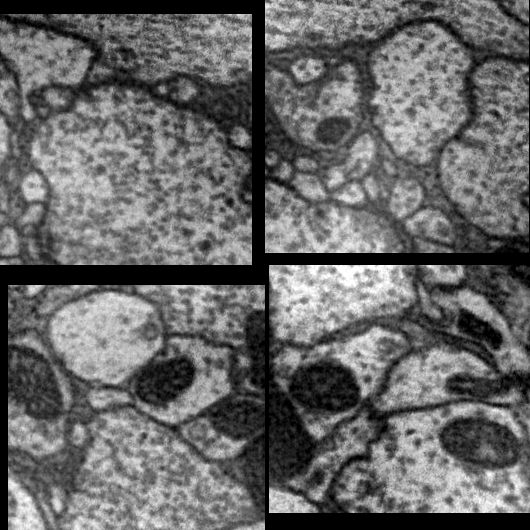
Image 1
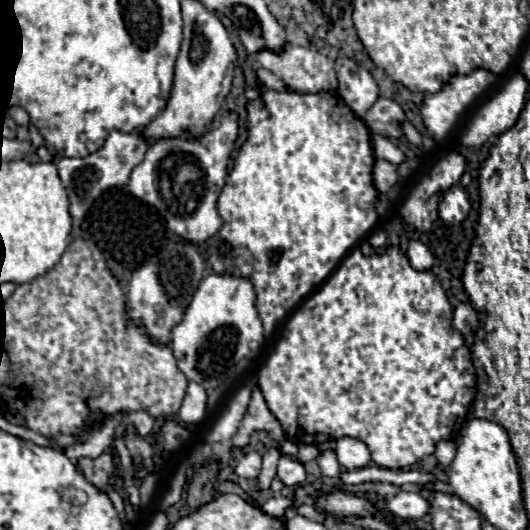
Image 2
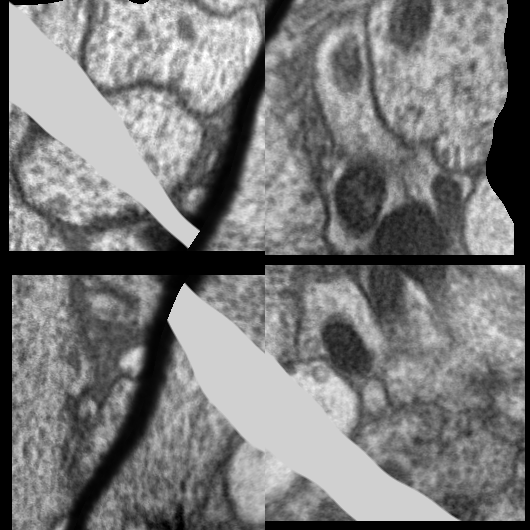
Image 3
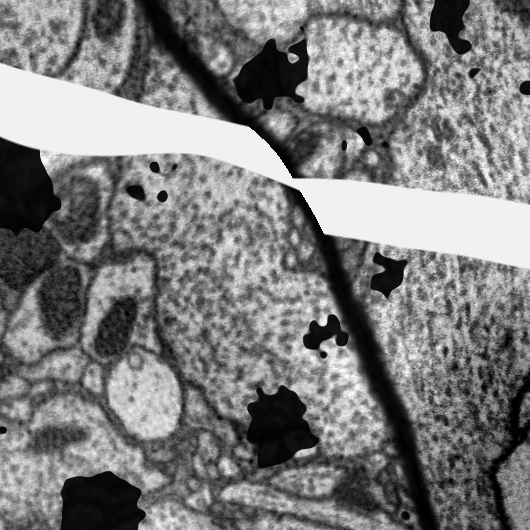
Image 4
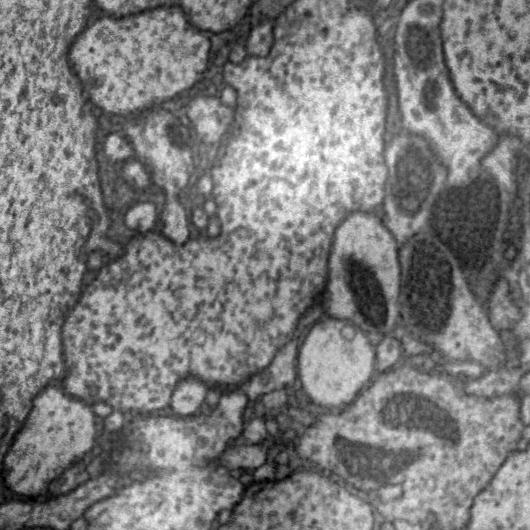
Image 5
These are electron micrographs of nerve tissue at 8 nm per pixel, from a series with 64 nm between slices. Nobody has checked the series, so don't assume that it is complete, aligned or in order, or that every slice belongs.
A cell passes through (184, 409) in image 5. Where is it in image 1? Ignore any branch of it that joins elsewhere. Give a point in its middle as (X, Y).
(33, 187)

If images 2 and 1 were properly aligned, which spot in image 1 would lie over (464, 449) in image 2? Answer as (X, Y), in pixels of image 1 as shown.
(58, 79)

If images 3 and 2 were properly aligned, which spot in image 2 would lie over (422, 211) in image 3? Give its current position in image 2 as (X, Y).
(111, 198)

